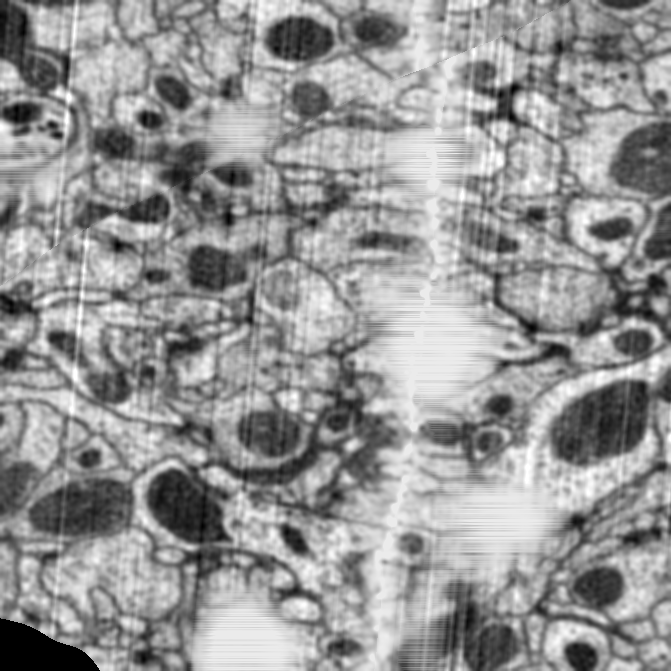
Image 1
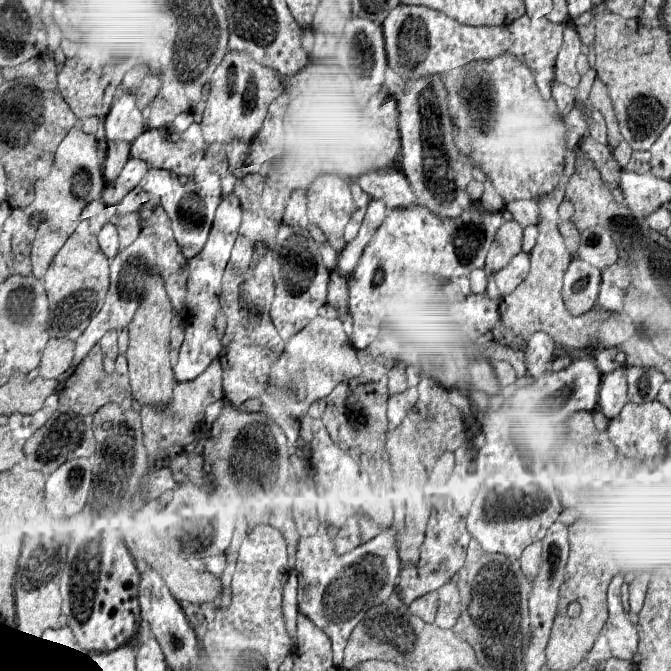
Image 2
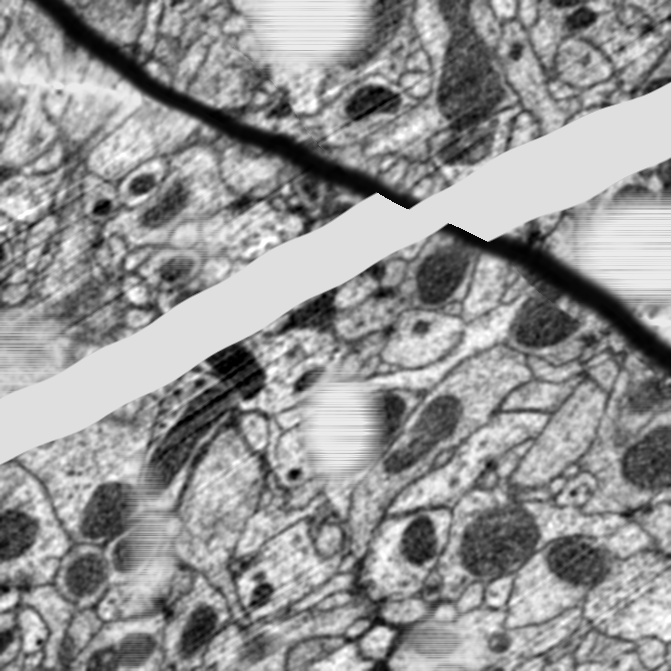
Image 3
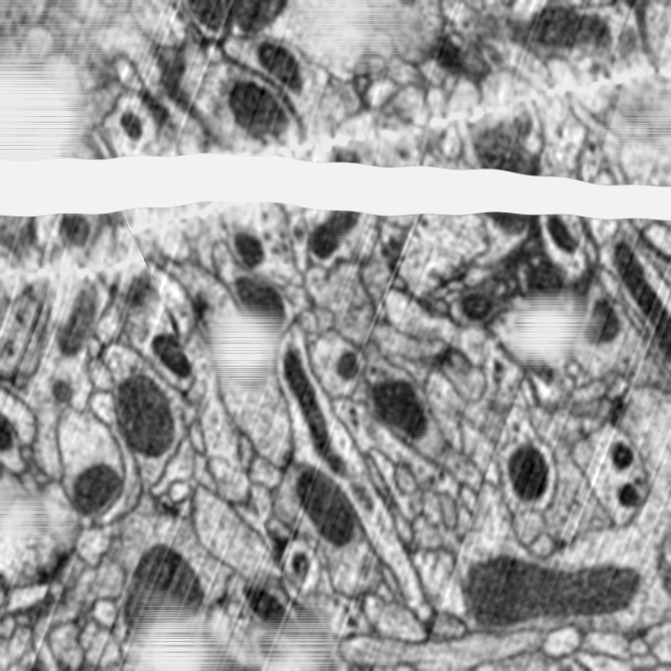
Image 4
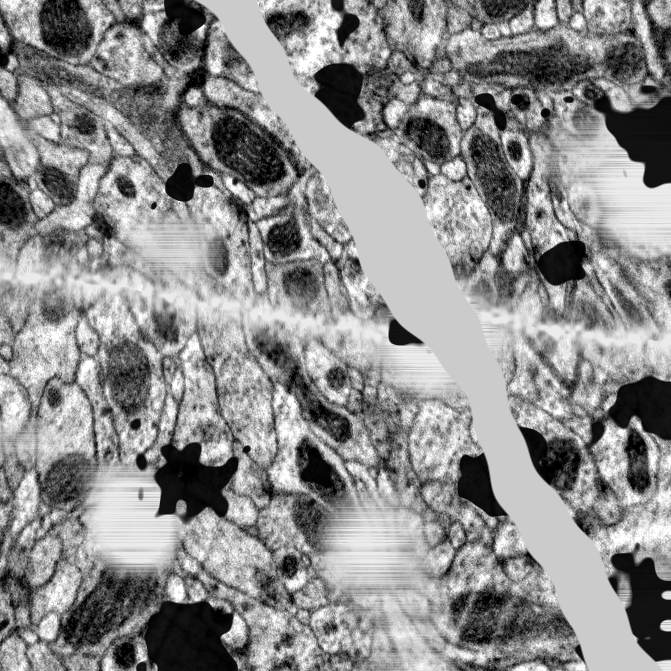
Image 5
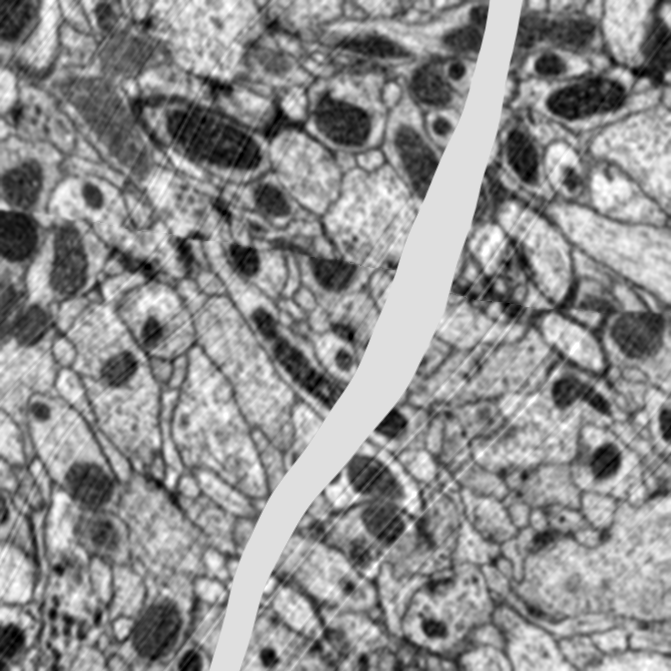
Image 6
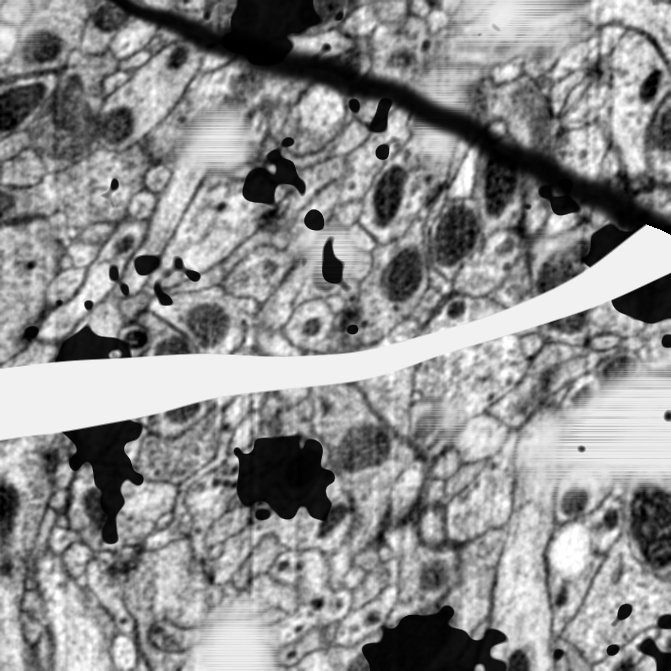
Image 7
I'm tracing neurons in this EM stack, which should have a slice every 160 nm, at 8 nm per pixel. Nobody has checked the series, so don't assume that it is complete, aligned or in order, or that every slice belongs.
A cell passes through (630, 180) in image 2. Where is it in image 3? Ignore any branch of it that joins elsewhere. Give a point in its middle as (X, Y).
(24, 198)

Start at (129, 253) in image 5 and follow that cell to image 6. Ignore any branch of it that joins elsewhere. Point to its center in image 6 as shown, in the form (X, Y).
(124, 396)

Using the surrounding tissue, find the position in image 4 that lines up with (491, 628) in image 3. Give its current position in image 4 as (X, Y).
(72, 390)

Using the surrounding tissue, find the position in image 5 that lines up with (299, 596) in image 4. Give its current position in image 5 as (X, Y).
(283, 609)

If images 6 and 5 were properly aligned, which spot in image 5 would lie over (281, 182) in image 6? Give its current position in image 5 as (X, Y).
(304, 206)

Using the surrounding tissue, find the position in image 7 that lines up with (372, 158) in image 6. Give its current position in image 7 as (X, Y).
(529, 353)

